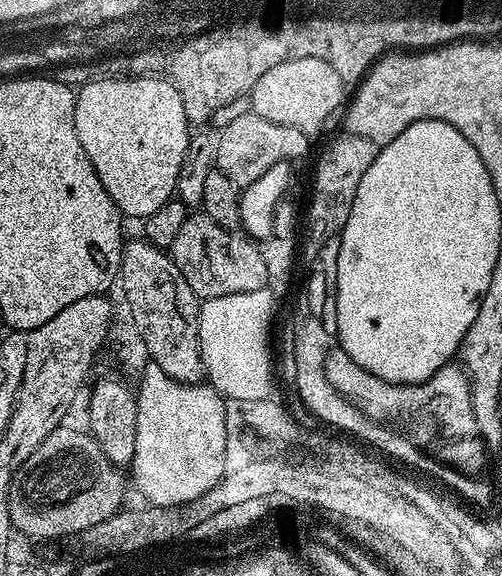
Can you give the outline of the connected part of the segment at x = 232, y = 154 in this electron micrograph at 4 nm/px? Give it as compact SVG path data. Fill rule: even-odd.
M251 111L247 115L238 115L233 122L227 123L227 127L223 127L216 134L215 168L223 175L227 175L227 179L231 179L231 183L235 183L238 187L244 187L254 183L255 179L259 179L275 163L280 161L296 162L296 157L301 157L308 151L309 141L311 141L310 134L299 131L295 127L287 127L283 123L271 123L271 119L263 119L263 115Z

